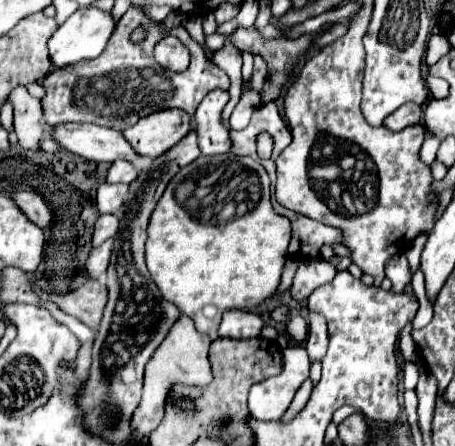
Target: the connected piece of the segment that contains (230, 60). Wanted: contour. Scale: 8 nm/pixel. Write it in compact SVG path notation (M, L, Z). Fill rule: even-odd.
M228 40L228 42L224 44L224 48L220 48L218 52L214 52L212 62L214 62L216 66L220 66L220 68L228 74L228 78L232 80L232 86L230 86L230 100L228 101L228 106L224 108L224 112L222 112L222 120L228 121L232 110L234 110L234 106L236 106L238 100L240 100L242 54L240 54L240 50L236 50L236 48L230 44L230 40Z

